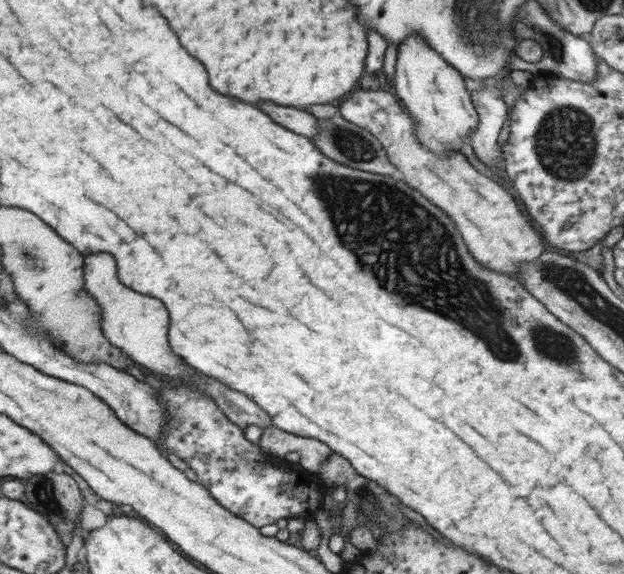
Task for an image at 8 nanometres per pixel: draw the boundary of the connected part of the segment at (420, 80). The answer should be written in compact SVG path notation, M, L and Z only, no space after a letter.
M411 35L397 47L397 63L395 66L395 90L402 104L414 118L414 129L418 139L430 150L444 155L445 151L459 151L468 140L470 132L479 122L476 108L470 99L470 92L465 88L462 74L447 63L427 44L422 36Z

